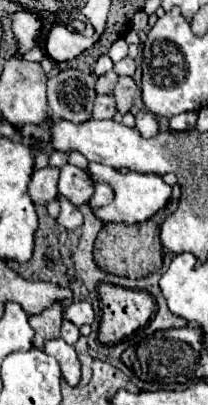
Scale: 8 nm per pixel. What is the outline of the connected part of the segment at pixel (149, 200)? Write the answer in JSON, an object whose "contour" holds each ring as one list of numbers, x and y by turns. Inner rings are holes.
{"contour":[[89,164,87,172,97,180,97,182,107,182,111,184,113,192,115,192,115,200,109,206,97,208,95,216,101,222,125,222,125,224,139,224,149,220,153,214,157,214,161,208,165,208,165,204,171,198,171,186,163,182,161,176,155,174,139,174,139,172,119,172,111,166,103,166,103,164]]}

